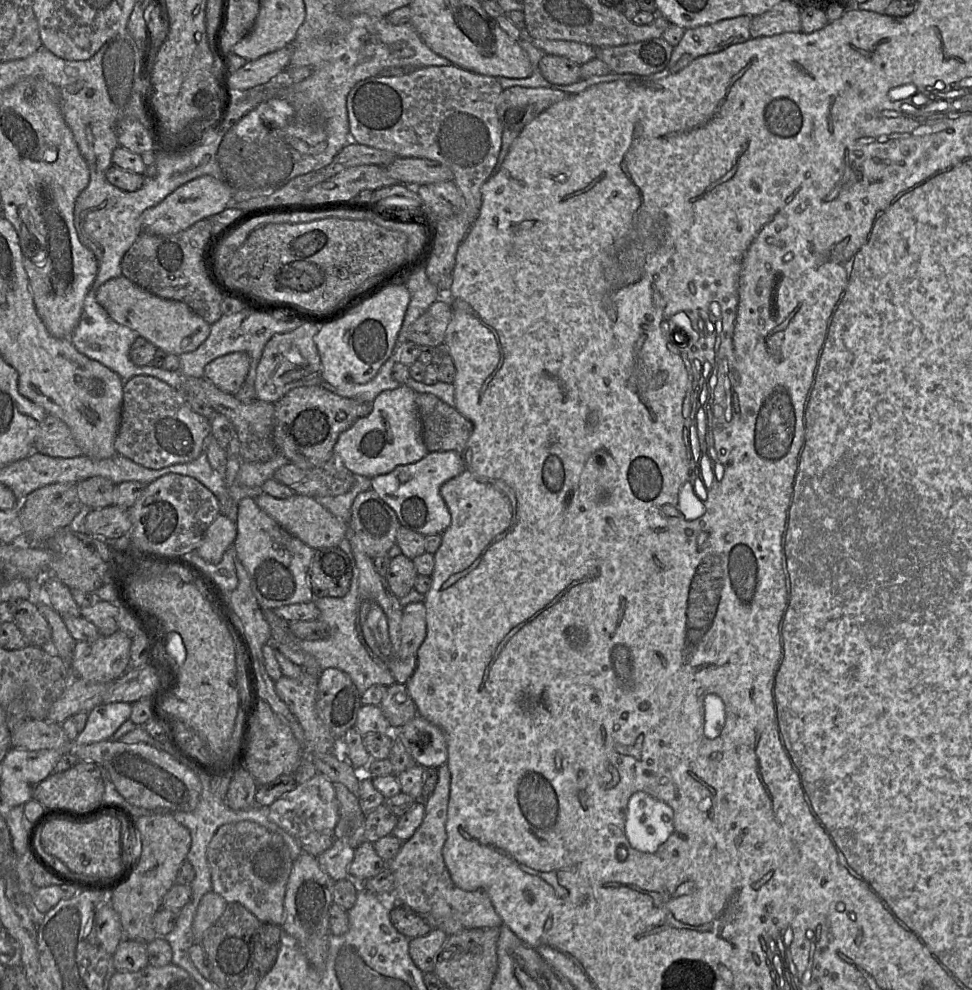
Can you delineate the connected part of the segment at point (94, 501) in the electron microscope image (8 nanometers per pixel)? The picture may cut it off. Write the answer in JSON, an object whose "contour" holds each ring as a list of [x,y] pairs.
{"contour":[[[95,476],[77,483],[82,505],[91,510],[113,505],[115,484],[107,478]]]}

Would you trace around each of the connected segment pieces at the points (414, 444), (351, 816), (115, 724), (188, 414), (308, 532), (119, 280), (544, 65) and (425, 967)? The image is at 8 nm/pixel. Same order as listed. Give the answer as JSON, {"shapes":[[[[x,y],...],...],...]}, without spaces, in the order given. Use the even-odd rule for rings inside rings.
{"shapes":[[[[406,385],[382,391],[374,399],[371,413],[357,419],[339,435],[334,445],[335,458],[354,475],[371,479],[387,474],[399,465],[412,464],[424,458],[428,450],[423,440],[415,396],[416,392]]],[[[333,783],[338,802],[339,820],[333,830],[334,840],[341,839],[356,849],[364,839],[366,814],[359,799],[342,783]]],[[[115,702],[101,704],[88,714],[88,720],[82,733],[77,737],[77,744],[92,744],[108,740],[131,715],[131,704]]],[[[138,375],[124,382],[122,414],[114,447],[116,453],[150,469],[195,460],[205,450],[211,423],[194,412],[176,388],[152,376]]],[[[262,492],[254,499],[279,525],[313,549],[339,546],[340,542],[347,538],[348,523],[338,519],[313,497],[293,494],[289,498],[279,499]]],[[[122,275],[102,284],[96,292],[96,301],[115,322],[136,331],[167,355],[192,352],[210,334],[211,325],[185,303],[160,298]]],[[[544,54],[538,68],[541,75],[551,84],[570,85],[581,80],[580,65],[564,56]]],[[[432,929],[427,935],[410,939],[410,957],[423,973],[434,972],[438,954],[447,938],[444,931]]]]}

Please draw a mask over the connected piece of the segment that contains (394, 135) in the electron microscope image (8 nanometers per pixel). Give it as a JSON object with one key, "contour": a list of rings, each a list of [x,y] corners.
{"contour":[[[455,65],[449,66],[430,66],[412,69],[411,72],[402,76],[385,77],[385,76],[372,76],[365,80],[358,82],[347,96],[347,113],[350,131],[350,140],[354,143],[369,146],[379,150],[384,150],[393,153],[397,158],[423,158],[432,161],[437,161],[448,168],[453,173],[453,182],[461,191],[464,200],[464,210],[451,217],[447,218],[435,218],[437,223],[437,234],[435,242],[431,248],[431,256],[425,265],[425,270],[429,281],[437,287],[439,291],[439,299],[449,304],[449,289],[452,285],[452,272],[456,263],[456,253],[459,245],[465,238],[467,232],[475,223],[482,204],[481,187],[485,181],[494,173],[495,166],[498,161],[498,156],[501,150],[503,128],[500,124],[497,115],[497,101],[502,93],[503,88],[498,82],[498,79],[491,76],[484,76],[476,74],[474,72],[462,69]]]}

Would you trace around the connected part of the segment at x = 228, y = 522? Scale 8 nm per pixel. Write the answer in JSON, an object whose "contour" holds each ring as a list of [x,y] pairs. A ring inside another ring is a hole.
{"contour":[[[221,512],[207,528],[196,552],[205,561],[217,564],[222,560],[225,551],[233,545],[236,537],[236,523]]]}

